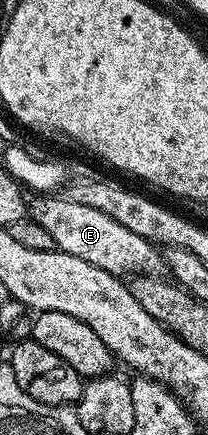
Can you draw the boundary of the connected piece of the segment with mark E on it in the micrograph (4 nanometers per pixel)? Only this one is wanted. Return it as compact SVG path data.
M67 195L31 196L28 216L52 235L57 252L76 255L76 259L84 259L84 263L92 263L92 267L100 267L116 277L139 273L154 275L163 268L163 254L153 241L136 235L136 231L128 231L124 223L116 223L116 219L92 206L73 202Z

